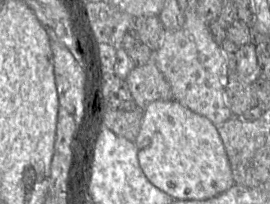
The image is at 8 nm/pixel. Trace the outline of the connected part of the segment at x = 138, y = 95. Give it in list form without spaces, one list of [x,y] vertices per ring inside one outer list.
[[[153,60],[144,66],[135,67],[125,81],[140,110],[154,101],[175,100],[170,84]]]

